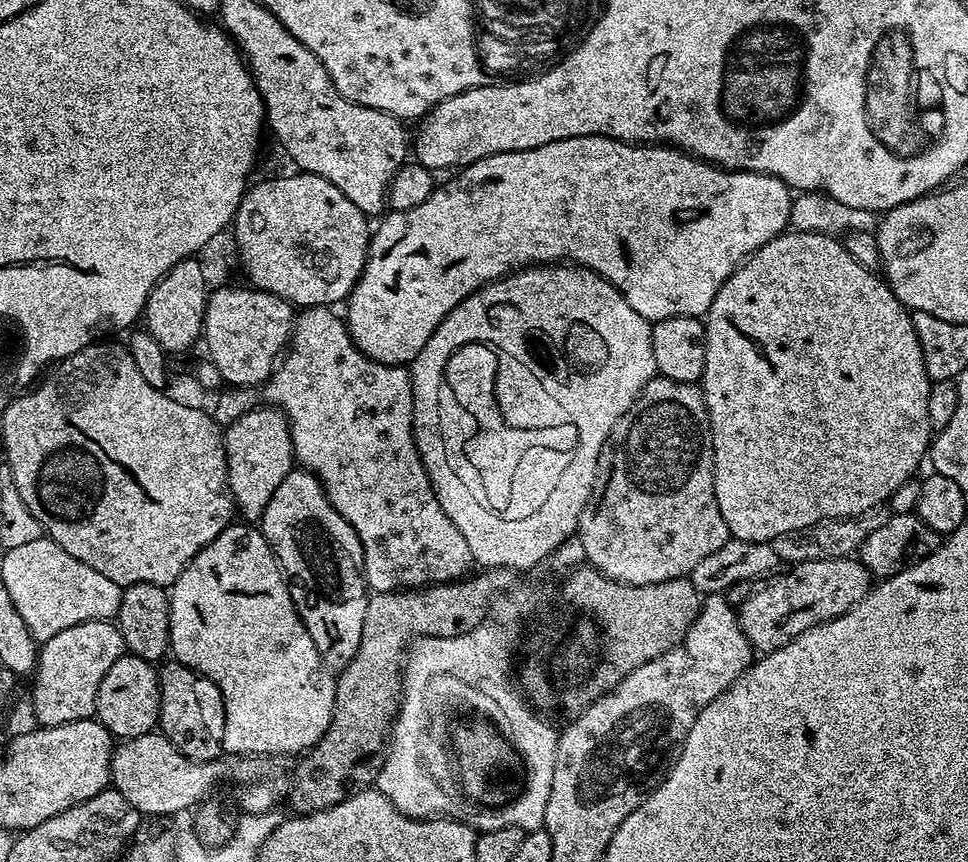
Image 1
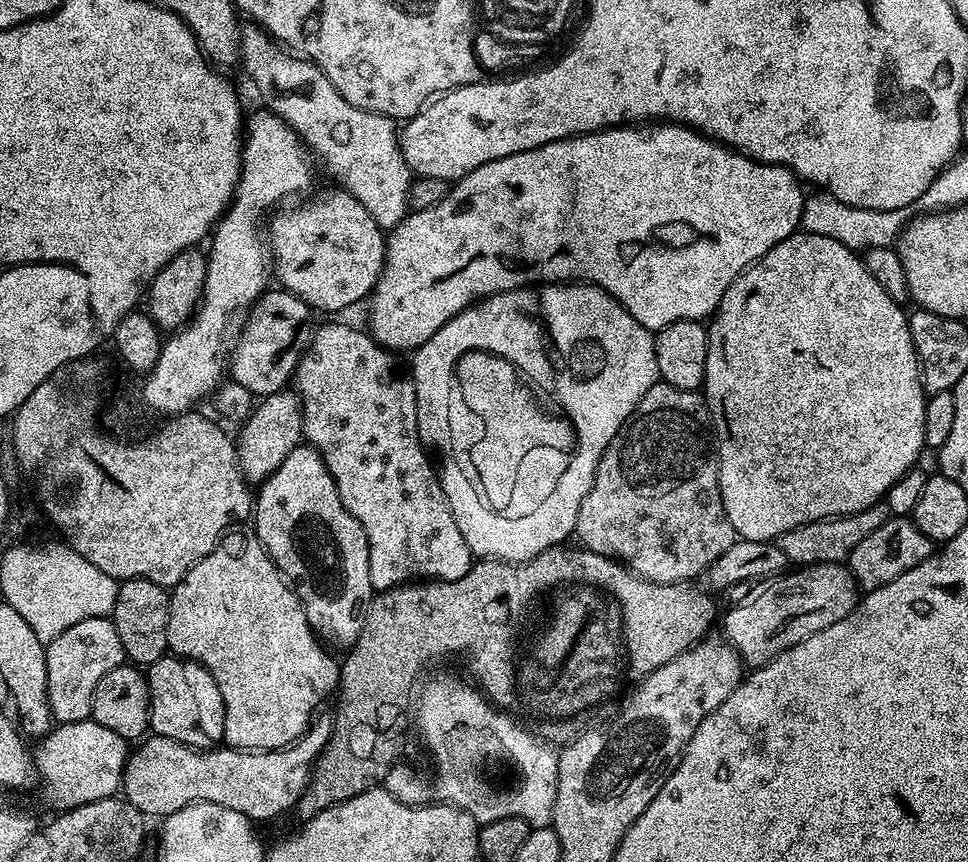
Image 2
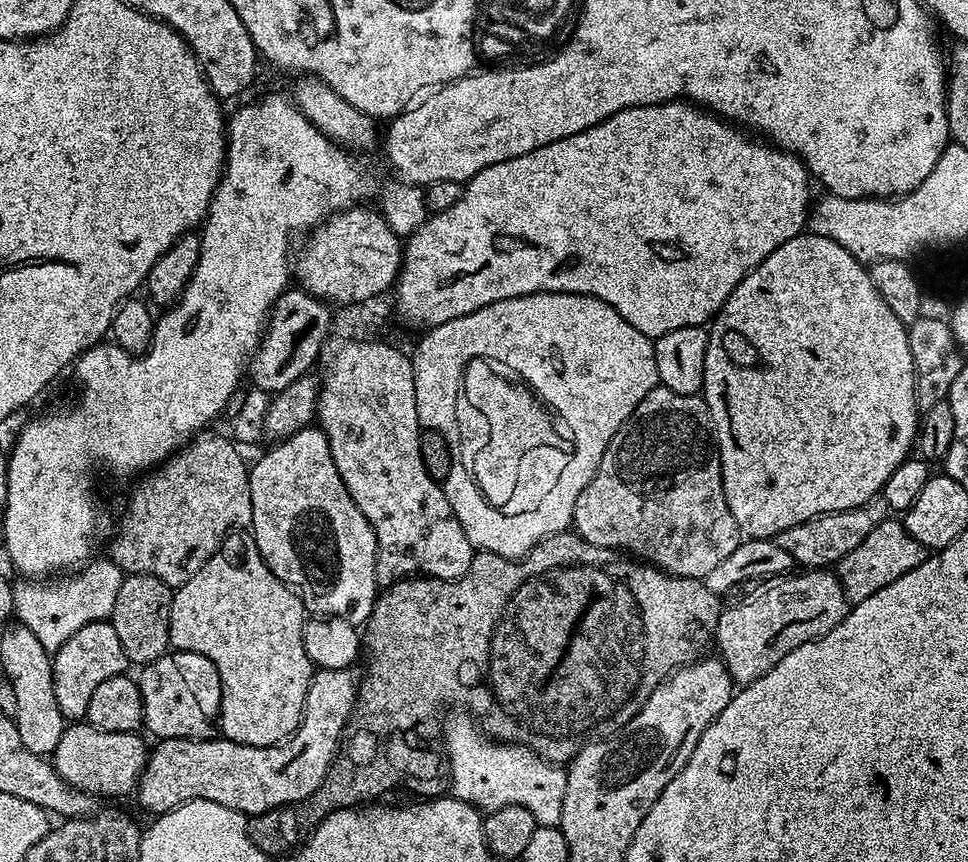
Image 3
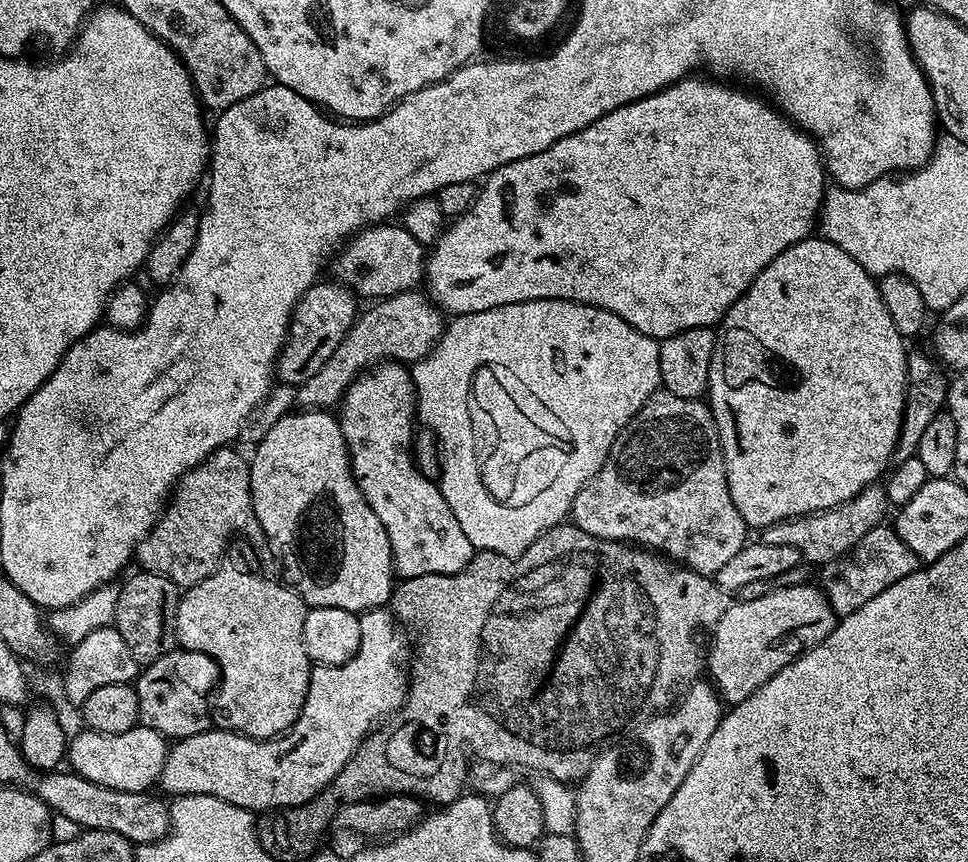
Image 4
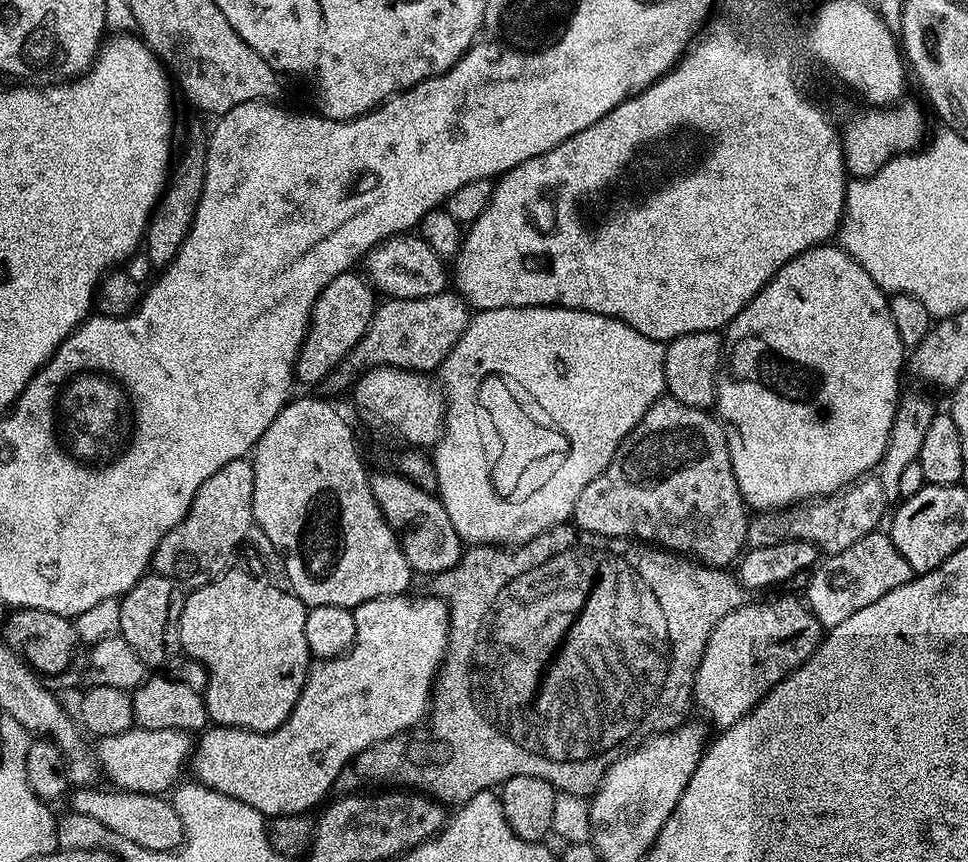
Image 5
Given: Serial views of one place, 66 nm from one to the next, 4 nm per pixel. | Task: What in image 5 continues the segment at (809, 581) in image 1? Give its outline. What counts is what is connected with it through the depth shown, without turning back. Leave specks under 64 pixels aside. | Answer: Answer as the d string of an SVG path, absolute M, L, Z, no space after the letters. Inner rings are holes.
M792 596L772 600L769 604L748 602L743 608L726 614L718 626L714 626L706 642L696 680L692 684L691 695L696 696L697 706L708 715L707 723L717 724L717 729L723 730L742 719L775 684L785 680L794 669L800 668L812 657L825 632L824 625L818 622L807 603L803 599L795 600Z

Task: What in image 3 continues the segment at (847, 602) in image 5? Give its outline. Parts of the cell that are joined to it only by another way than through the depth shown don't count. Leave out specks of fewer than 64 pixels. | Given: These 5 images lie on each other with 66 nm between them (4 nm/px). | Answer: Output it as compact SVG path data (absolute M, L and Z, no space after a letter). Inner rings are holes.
M889 518L874 526L865 540L835 565L834 571L848 601L857 604L870 598L870 594L878 594L882 586L890 586L890 582L902 578L902 574L910 574L914 566L922 566L924 559L926 549L922 542L918 542L918 538L914 538L899 519Z

